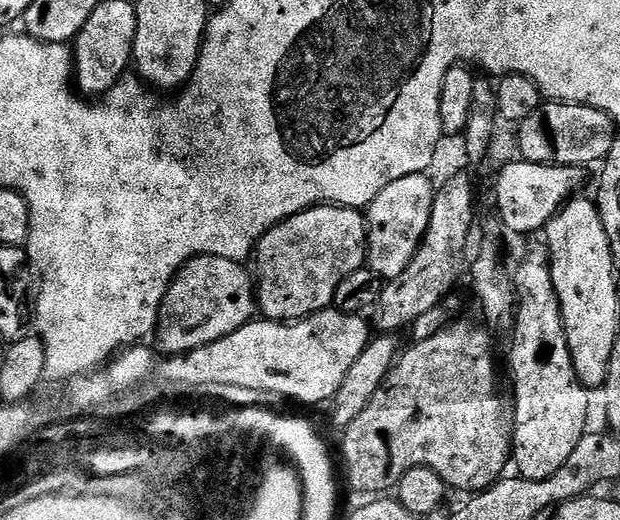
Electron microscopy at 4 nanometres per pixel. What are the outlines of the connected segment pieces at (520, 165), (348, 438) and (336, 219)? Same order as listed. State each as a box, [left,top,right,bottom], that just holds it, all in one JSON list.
[[496,158,585,232],[340,322,514,494],[254,204,368,322]]

